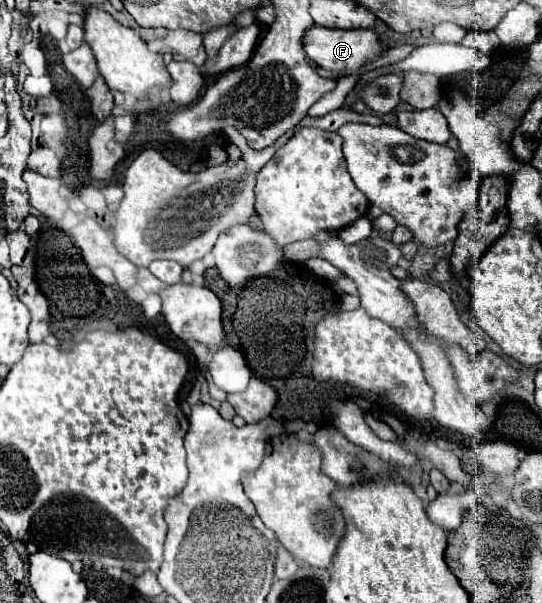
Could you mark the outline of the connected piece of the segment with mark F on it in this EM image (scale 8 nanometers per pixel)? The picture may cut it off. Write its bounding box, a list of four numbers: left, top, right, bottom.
[304,26,384,76]

